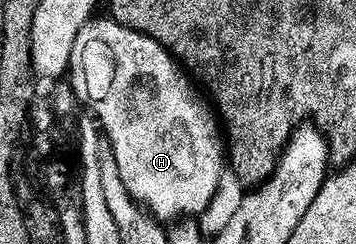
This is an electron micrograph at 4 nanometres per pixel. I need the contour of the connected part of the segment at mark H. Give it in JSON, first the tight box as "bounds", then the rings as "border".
{"bounds":[68,17,228,225],"border":[[[95,17],[84,25],[84,29],[80,29],[80,37],[76,37],[76,45],[72,49],[68,82],[74,89],[75,100],[79,104],[86,103],[87,109],[91,111],[87,112],[96,120],[105,142],[108,144],[108,151],[110,149],[114,154],[112,162],[115,169],[118,170],[120,181],[124,181],[124,189],[128,189],[131,197],[138,200],[139,204],[163,225],[190,221],[204,214],[208,205],[212,205],[212,197],[216,197],[216,189],[220,185],[224,174],[224,164],[228,159],[228,151],[224,146],[224,131],[220,126],[215,108],[201,94],[194,95],[196,87],[190,76],[178,66],[177,61],[155,39],[149,39],[147,35],[141,35],[132,29],[122,27],[115,19]]]}

